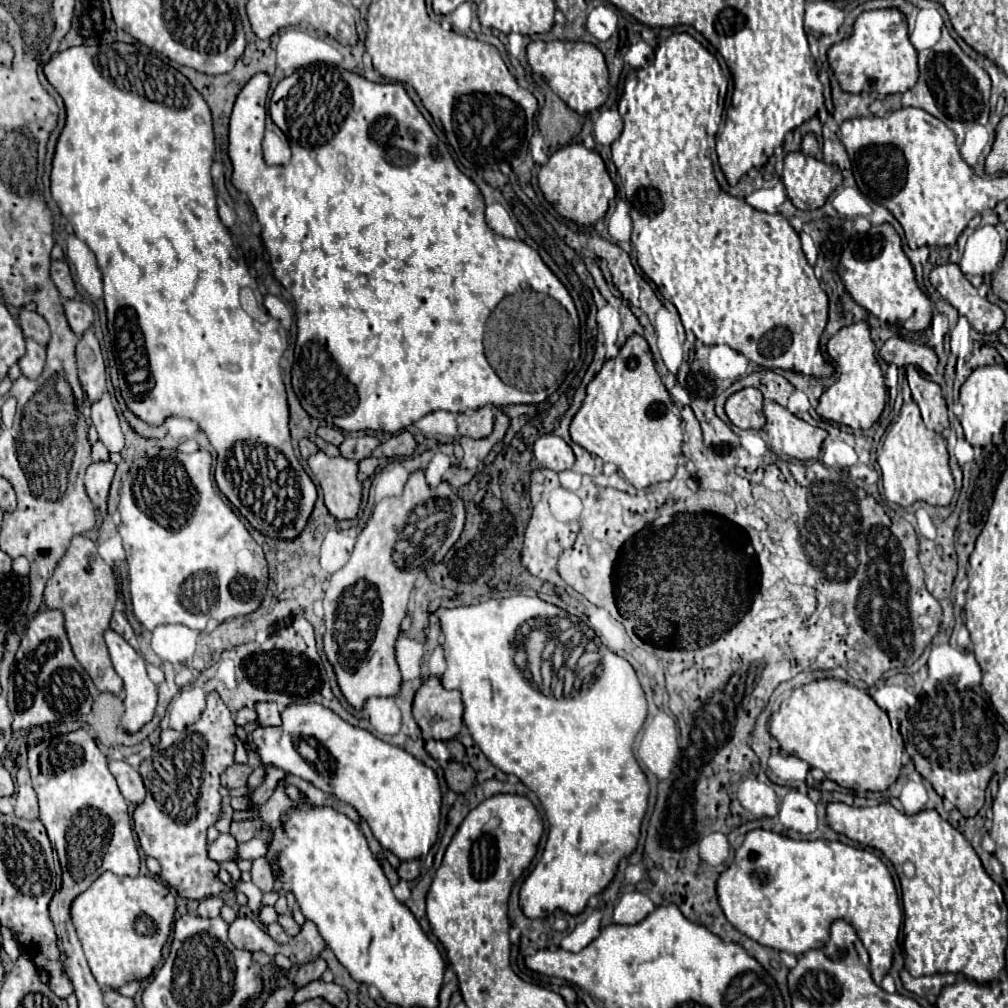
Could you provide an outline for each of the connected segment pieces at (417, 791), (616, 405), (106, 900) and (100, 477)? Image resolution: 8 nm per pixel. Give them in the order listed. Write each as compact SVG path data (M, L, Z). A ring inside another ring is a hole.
M292 703L282 711L282 725L278 727L256 727L252 731L252 741L256 745L256 755L262 759L264 767L278 767L286 773L292 773L296 777L302 777L310 781L314 787L318 787L324 793L332 793L340 801L350 803L362 819L370 825L374 837L384 849L390 849L400 861L420 859L426 857L430 847L438 839L438 823L440 823L440 789L436 773L420 763L416 757L408 755L402 747L390 745L378 737L374 737L370 731L354 727L346 723L340 715L334 711L328 711L326 707L320 707L320 703ZM300 739L312 739L316 741L316 749L320 751L322 759L322 771L314 767L314 763L306 761L298 751L296 745Z
M632 335L618 357L604 361L602 369L586 387L582 407L570 423L574 443L610 461L636 489L668 481L676 473L682 455L682 427L676 405L666 391L644 337Z
M110 871L100 875L84 893L80 893L72 901L72 921L76 927L76 933L82 941L84 955L90 963L92 975L98 979L100 987L112 987L120 989L128 981L134 979L146 979L156 963L162 957L162 947L170 935L174 913L176 913L176 897L174 893L160 883L156 877L150 875L138 875L138 877L118 877Z
M94 461L90 463L84 477L86 491L102 515L106 515L106 497L108 497L110 481L114 477L114 469L116 465L112 461Z

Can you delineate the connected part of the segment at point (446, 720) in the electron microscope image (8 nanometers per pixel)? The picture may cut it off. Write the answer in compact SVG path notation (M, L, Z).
M430 677L422 683L422 687L416 691L414 695L414 705L412 705L412 713L414 719L418 723L418 727L422 729L422 733L426 737L432 739L454 739L458 735L458 731L462 729L462 699L460 699L460 691L448 691L440 685L438 677Z

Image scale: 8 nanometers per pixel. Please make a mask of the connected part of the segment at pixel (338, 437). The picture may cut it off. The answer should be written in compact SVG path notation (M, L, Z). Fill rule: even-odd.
M318 427L316 435L322 437L324 441L328 441L328 443L334 443L334 445L340 445L342 439L344 439L344 433L336 427Z

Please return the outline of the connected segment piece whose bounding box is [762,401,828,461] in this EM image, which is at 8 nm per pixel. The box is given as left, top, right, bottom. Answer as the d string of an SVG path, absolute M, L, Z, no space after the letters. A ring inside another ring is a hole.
M764 401L762 409L766 415L764 431L772 451L798 461L810 461L818 457L820 445L828 437L824 429L812 427L810 423L792 415L786 407L772 401Z

